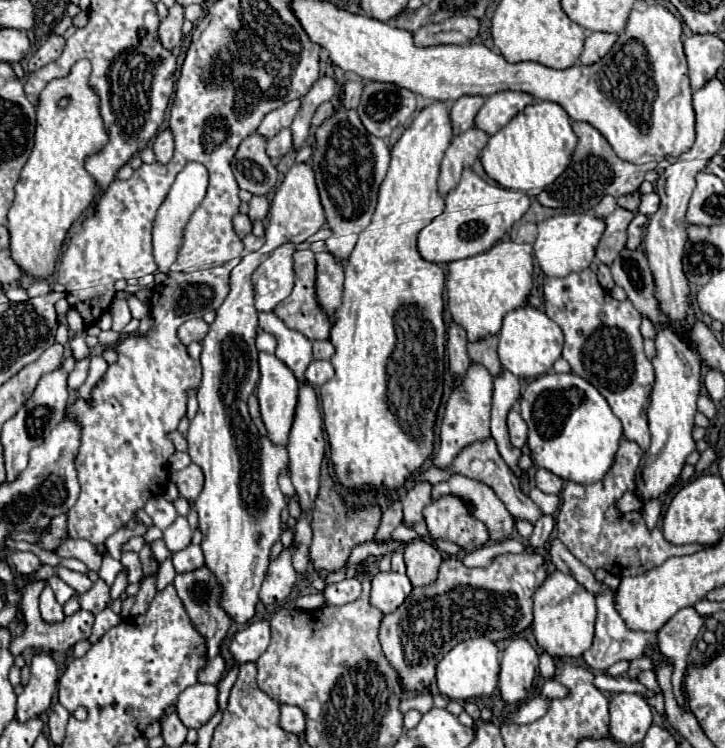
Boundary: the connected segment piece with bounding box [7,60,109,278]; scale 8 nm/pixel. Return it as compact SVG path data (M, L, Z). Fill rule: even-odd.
M79 60L71 66L69 74L59 80L51 80L47 88L39 94L39 104L37 104L37 124L35 124L35 146L31 150L31 156L27 164L21 170L21 178L15 186L15 202L9 210L9 234L11 234L11 256L19 264L19 268L35 278L47 278L53 274L57 256L61 252L63 240L67 236L67 230L71 224L87 210L87 206L95 200L97 196L97 182L95 178L85 170L85 160L99 152L109 136L103 126L103 118L99 114L99 96L97 92L89 86L89 76L91 76L91 62L89 60ZM67 98L69 104L65 108L59 106L59 100Z

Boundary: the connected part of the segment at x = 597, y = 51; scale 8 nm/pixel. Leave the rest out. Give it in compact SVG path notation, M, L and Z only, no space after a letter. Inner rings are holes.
M589 32L585 40L585 50L579 58L581 64L595 64L599 62L615 44L617 36L615 34L605 34L605 32Z

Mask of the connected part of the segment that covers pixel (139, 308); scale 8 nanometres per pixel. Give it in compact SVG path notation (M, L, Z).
M132 296L127 300L129 309L131 311L132 317L138 320L142 320L150 313L150 306L148 303L140 301L135 296Z

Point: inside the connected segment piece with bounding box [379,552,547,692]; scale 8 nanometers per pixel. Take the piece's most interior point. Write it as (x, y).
(497, 601)

